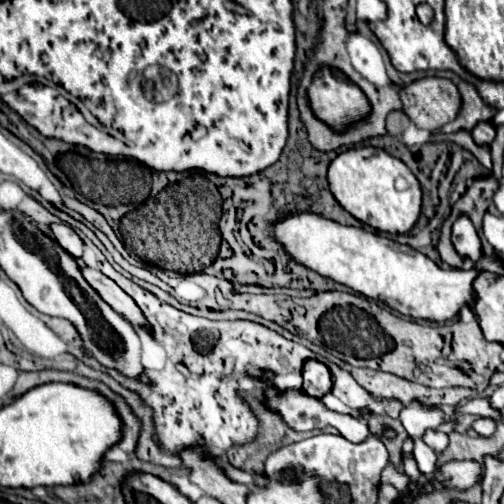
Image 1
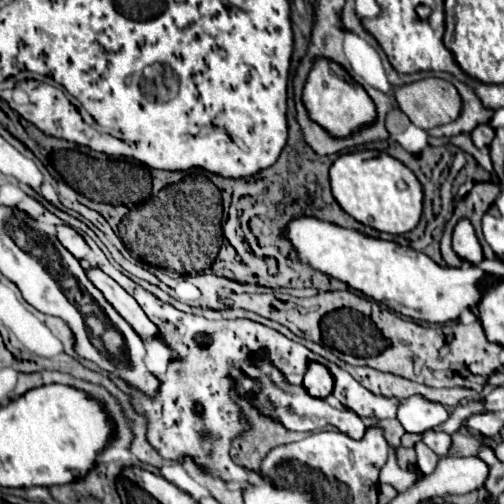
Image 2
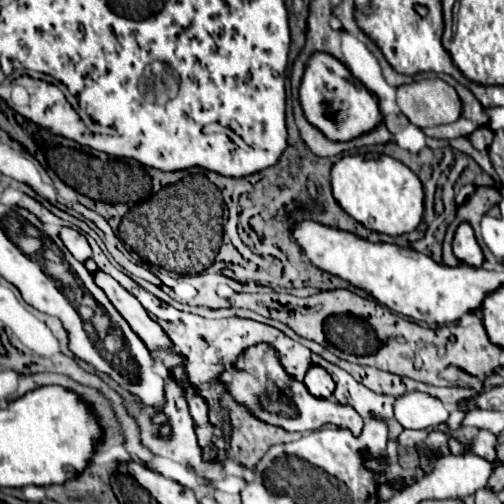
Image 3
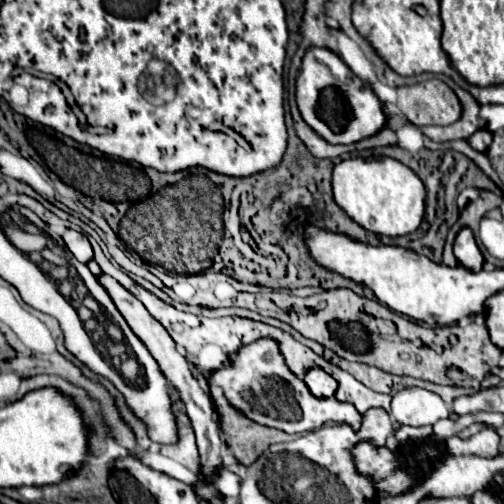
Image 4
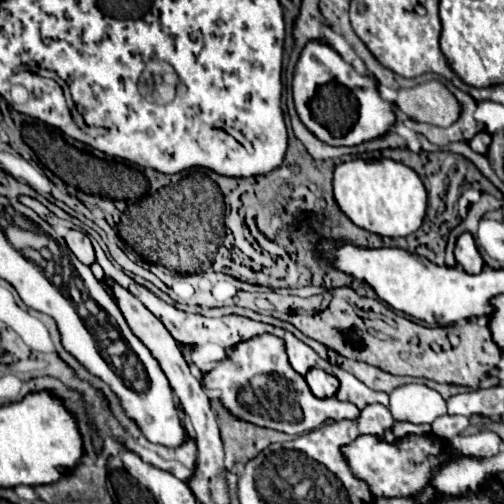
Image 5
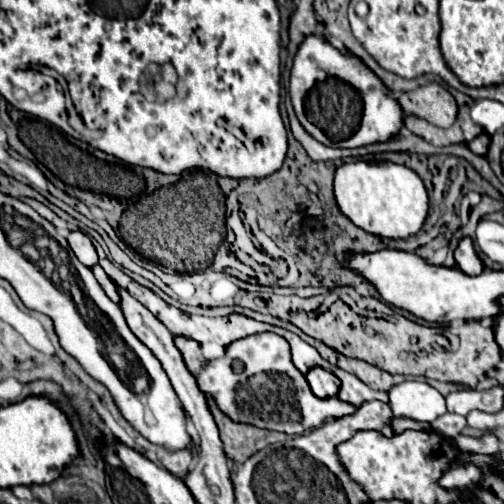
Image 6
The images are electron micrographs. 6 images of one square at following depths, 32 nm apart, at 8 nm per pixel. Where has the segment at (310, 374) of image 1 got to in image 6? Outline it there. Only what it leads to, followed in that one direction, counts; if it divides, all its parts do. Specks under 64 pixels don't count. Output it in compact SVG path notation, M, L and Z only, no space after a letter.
M312 368L308 374L306 374L306 380L312 388L312 392L318 396L318 398L330 398L330 396L336 396L338 394L338 388L340 388L340 380L324 370L324 368Z

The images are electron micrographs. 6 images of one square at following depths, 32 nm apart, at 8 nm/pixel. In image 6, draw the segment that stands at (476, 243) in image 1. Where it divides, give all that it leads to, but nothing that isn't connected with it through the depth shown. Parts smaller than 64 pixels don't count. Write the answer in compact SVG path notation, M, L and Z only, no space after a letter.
M470 238L460 240L454 256L456 256L456 266L464 274L468 274L468 276L478 276L484 270L484 266L482 266L482 262L480 262L480 258L478 258L478 254L476 254L474 244L472 244Z

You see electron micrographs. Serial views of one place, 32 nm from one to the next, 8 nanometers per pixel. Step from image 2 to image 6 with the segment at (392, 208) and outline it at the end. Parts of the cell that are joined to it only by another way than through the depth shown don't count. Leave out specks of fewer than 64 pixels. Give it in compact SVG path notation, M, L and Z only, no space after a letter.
M348 162L336 170L334 194L340 210L362 230L380 238L408 238L414 236L428 216L428 192L420 176L400 164L382 162Z

